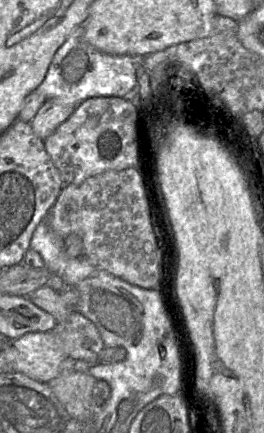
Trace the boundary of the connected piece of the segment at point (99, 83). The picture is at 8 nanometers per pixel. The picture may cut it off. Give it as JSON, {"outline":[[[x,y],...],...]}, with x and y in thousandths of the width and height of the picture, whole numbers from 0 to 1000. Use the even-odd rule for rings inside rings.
{"outline":[[[295,58],[208,122],[140,208],[174,231],[212,226],[280,242],[348,224],[466,226],[519,196],[515,134],[523,132],[379,120],[326,95],[318,58]]]}

